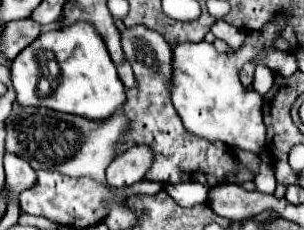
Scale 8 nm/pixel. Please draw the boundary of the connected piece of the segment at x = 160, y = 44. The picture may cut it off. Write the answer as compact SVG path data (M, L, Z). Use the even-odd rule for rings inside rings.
M139 25L137 29L127 29L121 35L121 43L123 43L125 57L131 63L135 79L137 79L137 85L127 91L127 101L123 107L125 115L131 119L131 129L123 137L121 153L133 143L145 143L153 149L155 161L149 173L145 175L145 179L157 181L157 183L181 183L185 181L185 175L187 175L189 179L191 177L199 179L207 187L217 187L223 183L241 185L245 181L253 181L255 173L237 161L229 145L201 141L185 133L185 127L181 125L181 119L177 117L177 111L173 109L173 103L171 103L169 75L173 75L173 49L169 47L169 43L165 43L159 33L153 33Z

